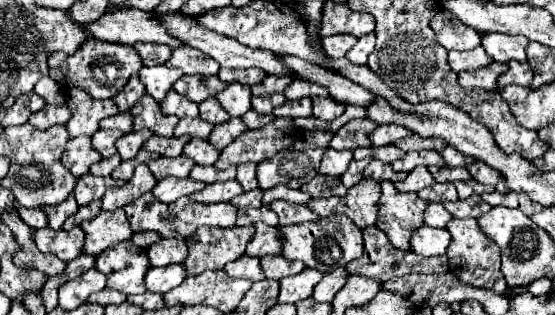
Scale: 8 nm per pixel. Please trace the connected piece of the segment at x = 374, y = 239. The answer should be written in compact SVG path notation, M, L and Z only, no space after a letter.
M368 226L362 230L364 232L364 254L352 262L346 264L346 270L348 274L356 274L356 276L366 276L366 278L374 278L374 280L380 280L382 284L388 282L388 280L394 280L394 278L400 278L400 276L406 276L406 274L442 274L442 272L448 272L450 266L448 266L448 256L434 256L434 258L424 258L424 256L418 256L414 252L402 252L402 250L396 250L386 234L382 234L376 226Z

